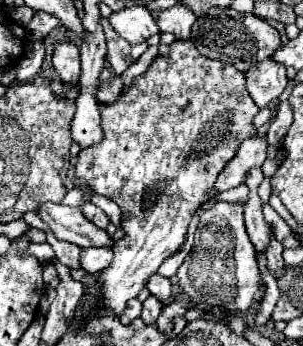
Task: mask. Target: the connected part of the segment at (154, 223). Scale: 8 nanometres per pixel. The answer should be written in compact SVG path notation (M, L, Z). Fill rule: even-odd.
M191 41L173 43L169 57L157 57L151 67L141 77L133 79L133 83L123 89L113 103L101 103L99 107L103 139L81 149L75 175L91 187L93 193L119 205L125 237L115 243L113 263L99 273L97 283L91 285L87 293L95 295L105 311L121 315L127 301L137 297L145 287L145 279L157 273L159 265L185 243L193 211L205 199L205 193L213 187L217 175L235 155L241 141L255 135L251 121L259 111L245 89L245 75L227 63L197 55Z

